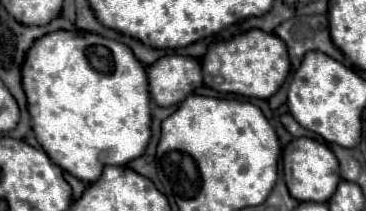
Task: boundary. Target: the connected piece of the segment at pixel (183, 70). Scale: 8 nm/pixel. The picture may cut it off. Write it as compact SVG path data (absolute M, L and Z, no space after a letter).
M165 55L147 67L149 93L159 107L181 103L201 83L201 63L187 55Z

